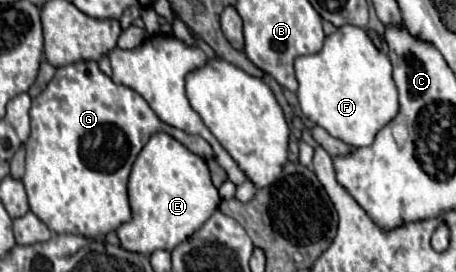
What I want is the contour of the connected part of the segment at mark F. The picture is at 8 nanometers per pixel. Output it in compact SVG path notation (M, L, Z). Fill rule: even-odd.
M343 25L335 33L325 37L323 49L313 55L303 55L295 59L297 69L297 97L303 115L313 121L315 125L323 127L329 135L353 145L353 147L367 147L373 143L377 131L381 131L399 111L397 101L397 87L393 83L393 67L387 55L383 55L367 37L361 27Z

